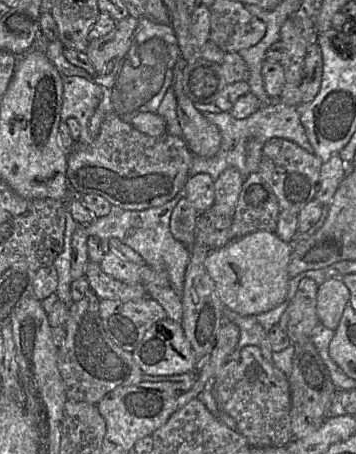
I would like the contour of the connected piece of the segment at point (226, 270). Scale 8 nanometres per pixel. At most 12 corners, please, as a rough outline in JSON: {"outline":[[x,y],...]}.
{"outline":[[259,230],[211,249],[205,268],[242,316],[287,298],[292,244]]}

